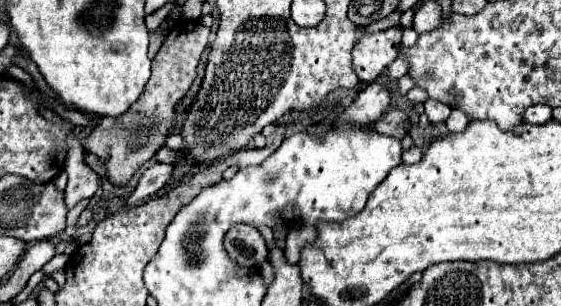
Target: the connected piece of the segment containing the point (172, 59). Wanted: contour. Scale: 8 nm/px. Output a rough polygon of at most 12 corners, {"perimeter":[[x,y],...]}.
{"perimeter":[[178,22],[142,98],[82,146],[114,184],[164,146],[210,28]]}

